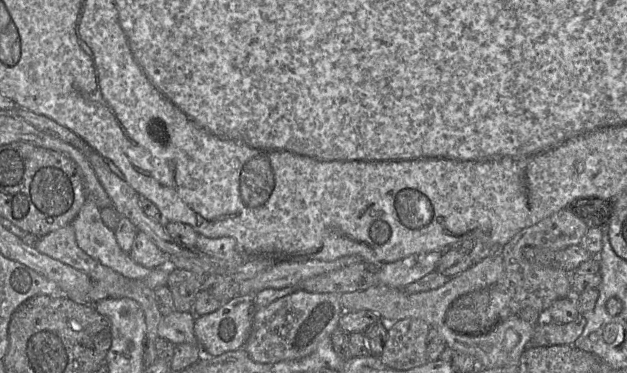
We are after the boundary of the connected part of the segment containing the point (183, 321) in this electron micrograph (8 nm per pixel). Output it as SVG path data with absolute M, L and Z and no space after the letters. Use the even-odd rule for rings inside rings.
M174 311L162 316L158 326L158 337L171 341L174 345L181 343L197 344L194 333L196 315L190 312Z

